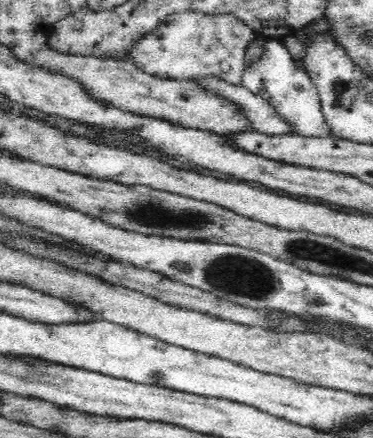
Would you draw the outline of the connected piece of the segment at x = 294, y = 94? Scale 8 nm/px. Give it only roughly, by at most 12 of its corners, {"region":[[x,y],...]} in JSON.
{"region":[[280,39],[243,72],[296,135],[326,137],[316,85]]}

